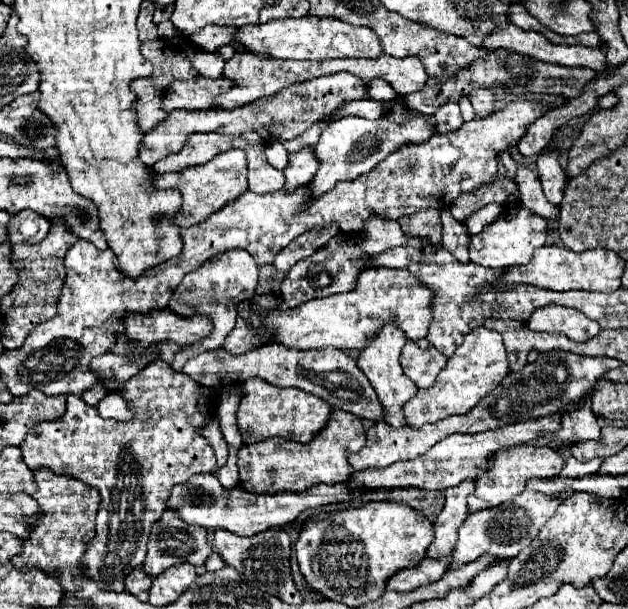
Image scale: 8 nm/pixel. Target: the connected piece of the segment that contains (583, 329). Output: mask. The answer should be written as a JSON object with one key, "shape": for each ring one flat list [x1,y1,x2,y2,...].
{"shape":[[554,303,546,305,546,307,538,307,530,315,530,321,526,325,532,331,562,333,562,335,570,337,572,341,588,341,600,331,600,325,596,321,588,319,582,311,568,309,568,307,554,305]]}

